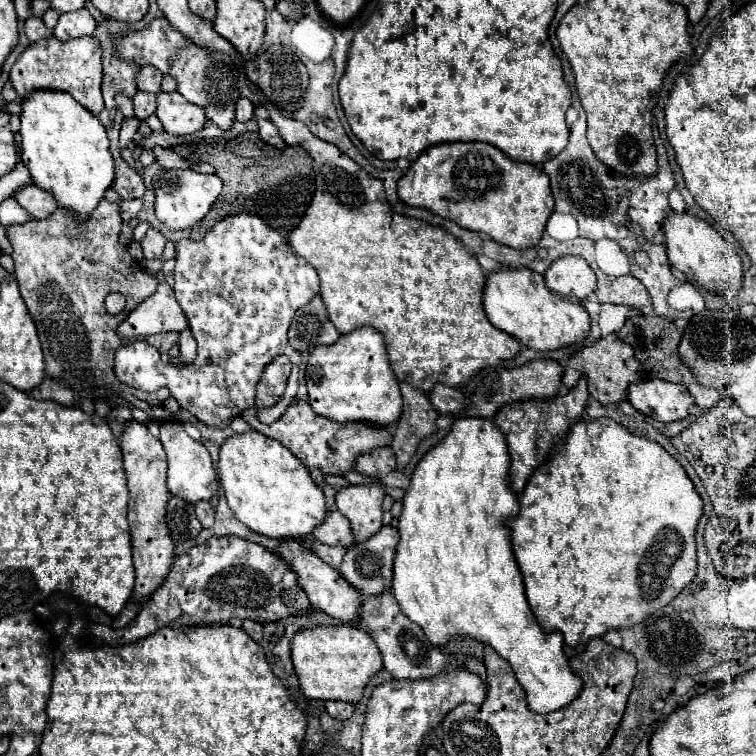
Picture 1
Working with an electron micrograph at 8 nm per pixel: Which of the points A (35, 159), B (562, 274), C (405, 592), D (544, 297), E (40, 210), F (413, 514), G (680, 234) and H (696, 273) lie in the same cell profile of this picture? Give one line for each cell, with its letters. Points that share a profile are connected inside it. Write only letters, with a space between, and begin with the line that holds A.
A
B
C F
D
E
G H

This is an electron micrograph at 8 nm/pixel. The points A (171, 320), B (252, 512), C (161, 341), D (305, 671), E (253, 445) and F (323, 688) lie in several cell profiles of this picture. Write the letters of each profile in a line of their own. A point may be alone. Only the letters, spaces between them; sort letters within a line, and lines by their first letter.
A
B E
C
D F

